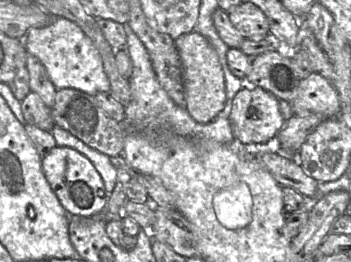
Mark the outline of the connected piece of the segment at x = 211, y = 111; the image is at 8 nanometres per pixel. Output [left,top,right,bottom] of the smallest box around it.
[174,31,227,123]

